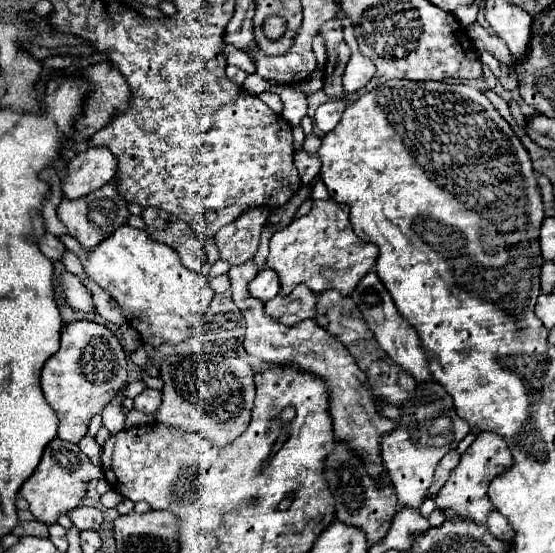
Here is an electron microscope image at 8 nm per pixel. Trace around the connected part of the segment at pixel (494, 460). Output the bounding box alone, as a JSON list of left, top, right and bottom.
[435,432,513,524]

